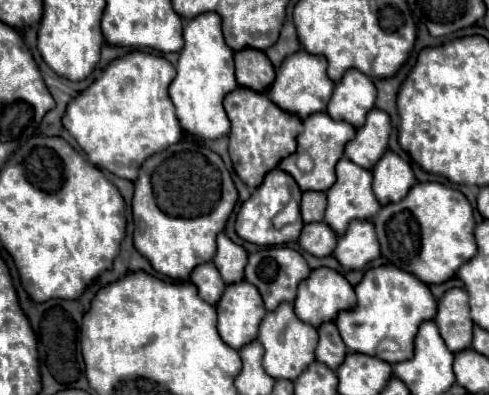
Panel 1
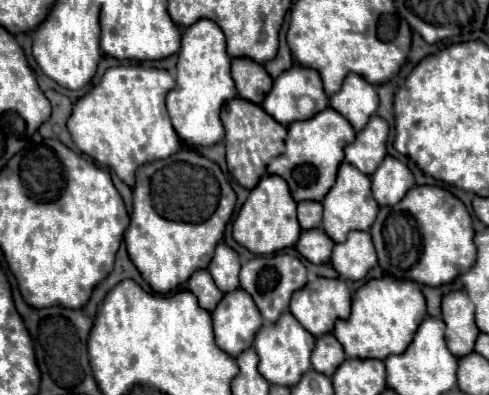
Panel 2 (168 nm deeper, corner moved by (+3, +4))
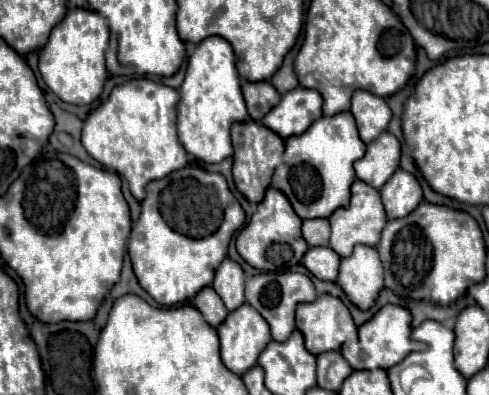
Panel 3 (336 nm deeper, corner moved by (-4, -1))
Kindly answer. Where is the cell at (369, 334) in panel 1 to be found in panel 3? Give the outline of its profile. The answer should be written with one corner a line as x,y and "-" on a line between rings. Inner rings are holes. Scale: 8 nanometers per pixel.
387,304
359,328
359,340
355,344
343,344
341,352
353,370
389,370
391,366
399,364
399,360
403,360
407,352
413,352
415,348
419,348
419,344
411,340
411,312
407,308

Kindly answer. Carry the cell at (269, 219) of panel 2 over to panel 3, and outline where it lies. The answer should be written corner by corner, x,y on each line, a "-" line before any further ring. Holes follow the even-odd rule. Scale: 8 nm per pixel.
269,188
263,202
257,206
257,212
251,216
251,222
237,236
237,252
241,258
263,272
277,272
297,266
307,252
307,242
301,236
301,218
293,212
289,200
283,192

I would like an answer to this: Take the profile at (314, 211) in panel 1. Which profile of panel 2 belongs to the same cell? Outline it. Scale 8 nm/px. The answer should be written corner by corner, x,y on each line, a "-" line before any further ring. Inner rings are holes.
300,201
298,203
298,221
304,231
320,227
320,215
322,215
320,201

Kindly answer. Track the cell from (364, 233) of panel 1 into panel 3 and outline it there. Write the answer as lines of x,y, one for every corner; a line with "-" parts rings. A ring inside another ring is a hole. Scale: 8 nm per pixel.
357,244
353,254
341,260
337,284
359,310
369,310
383,290
383,266
377,250

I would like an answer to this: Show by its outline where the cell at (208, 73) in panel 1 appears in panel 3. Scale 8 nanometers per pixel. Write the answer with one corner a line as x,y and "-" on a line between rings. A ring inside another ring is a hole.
219,36
205,38
189,56
185,80
179,88
179,114
177,130
179,142
193,160
215,164
233,156
231,124
249,120
245,100
241,94
241,78
235,68
233,48

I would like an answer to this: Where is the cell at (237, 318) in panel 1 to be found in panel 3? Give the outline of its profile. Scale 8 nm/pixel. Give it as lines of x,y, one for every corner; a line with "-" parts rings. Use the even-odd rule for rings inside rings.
249,304
229,312
227,320
217,328
221,340
221,360
237,376
257,364
259,352
271,342
267,322

